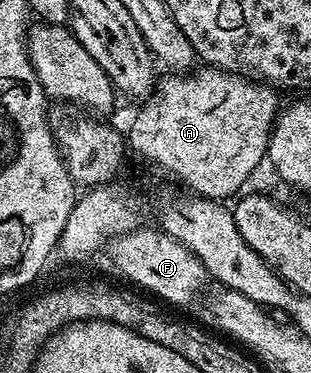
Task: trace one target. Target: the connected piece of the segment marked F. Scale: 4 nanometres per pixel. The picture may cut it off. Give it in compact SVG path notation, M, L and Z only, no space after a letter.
M135 226L130 231L111 239L108 253L110 252L111 258L114 259L115 266L132 283L139 284L134 286L143 293L159 301L167 300L170 304L188 303L205 284L208 284L208 273L200 258L196 258L196 254L189 252L179 240L172 239L169 234L157 227L142 227Z

